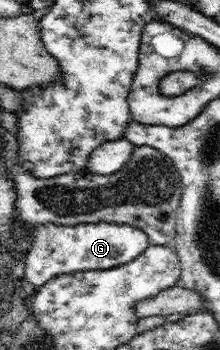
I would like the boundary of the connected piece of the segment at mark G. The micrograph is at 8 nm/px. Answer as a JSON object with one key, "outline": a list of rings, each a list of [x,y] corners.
{"outline":[[[97,223],[38,225],[31,238],[32,248],[25,253],[24,277],[36,288],[55,276],[78,271],[107,271],[134,260],[149,245],[148,235],[130,224]]]}

